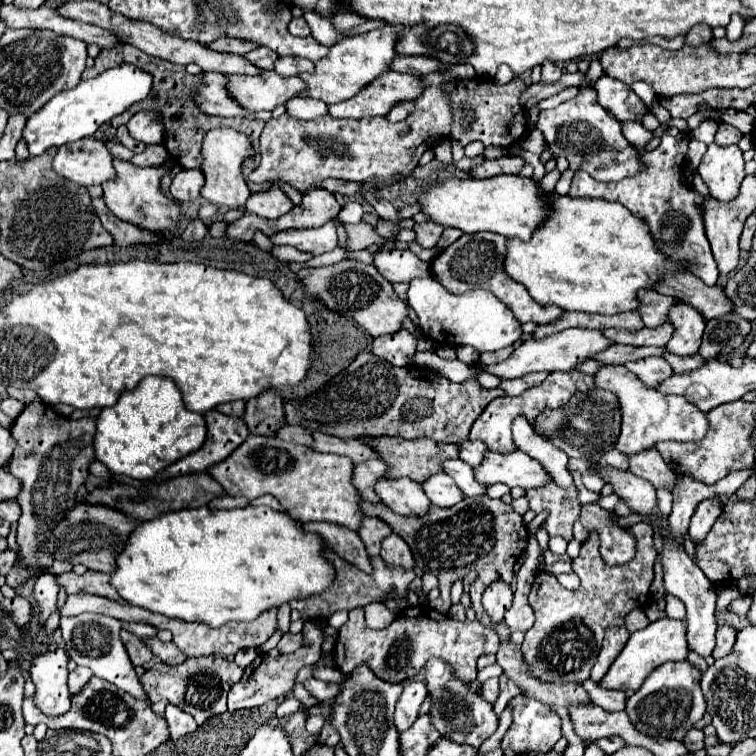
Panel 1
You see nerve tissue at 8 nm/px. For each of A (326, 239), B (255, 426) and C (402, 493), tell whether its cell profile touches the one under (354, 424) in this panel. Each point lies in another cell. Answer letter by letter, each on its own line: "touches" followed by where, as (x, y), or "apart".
A: apart
B: touches (283, 411)
C: apart

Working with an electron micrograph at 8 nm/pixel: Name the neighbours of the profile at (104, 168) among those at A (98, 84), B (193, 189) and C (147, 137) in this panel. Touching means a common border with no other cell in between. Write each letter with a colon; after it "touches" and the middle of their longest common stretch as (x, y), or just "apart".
A: touches (75, 140)
B: apart
C: apart

